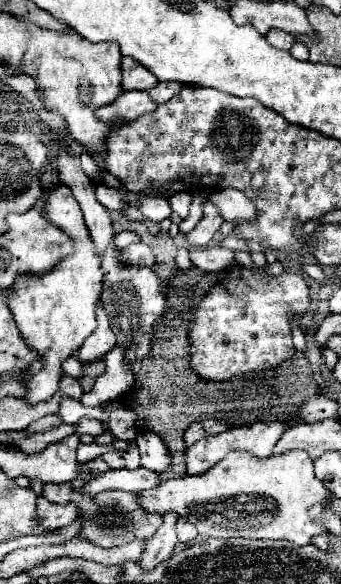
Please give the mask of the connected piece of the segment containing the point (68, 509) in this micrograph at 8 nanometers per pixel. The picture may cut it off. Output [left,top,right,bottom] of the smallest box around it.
[37,497,79,529]

